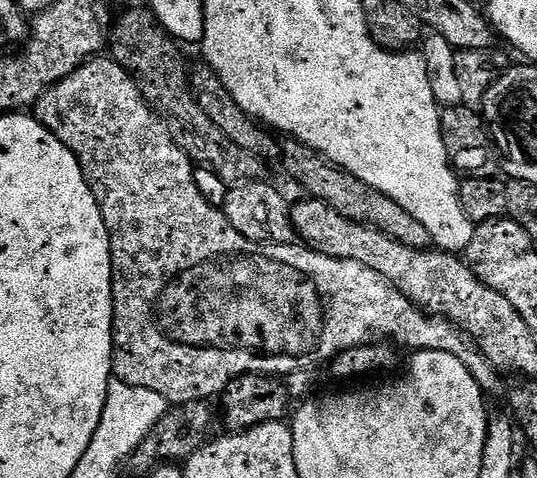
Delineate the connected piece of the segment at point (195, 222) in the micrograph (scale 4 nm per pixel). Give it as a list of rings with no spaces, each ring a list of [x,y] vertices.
[[[98,55],[92,61],[80,65],[71,75],[62,81],[55,82],[50,89],[37,100],[35,116],[41,126],[72,151],[85,172],[87,183],[95,195],[109,232],[109,246],[113,252],[113,377],[123,383],[131,383],[131,387],[147,387],[147,391],[156,391],[163,395],[170,406],[191,403],[192,401],[209,401],[224,394],[231,382],[237,377],[248,373],[266,375],[286,375],[299,372],[301,369],[316,370],[316,365],[332,362],[333,358],[349,349],[357,349],[361,345],[372,345],[392,339],[398,346],[406,345],[409,351],[443,351],[447,355],[455,355],[467,371],[477,381],[482,393],[492,395],[501,389],[502,374],[479,351],[479,347],[455,323],[442,317],[434,317],[420,309],[407,295],[403,295],[379,271],[371,267],[363,267],[363,263],[355,263],[347,259],[335,259],[322,253],[316,253],[304,243],[292,245],[260,245],[258,241],[247,239],[231,227],[224,212],[218,206],[207,203],[203,195],[199,195],[199,187],[195,187],[195,165],[183,150],[175,143],[170,126],[155,112],[152,105],[145,100],[139,87],[134,83],[125,68],[105,55]]]

